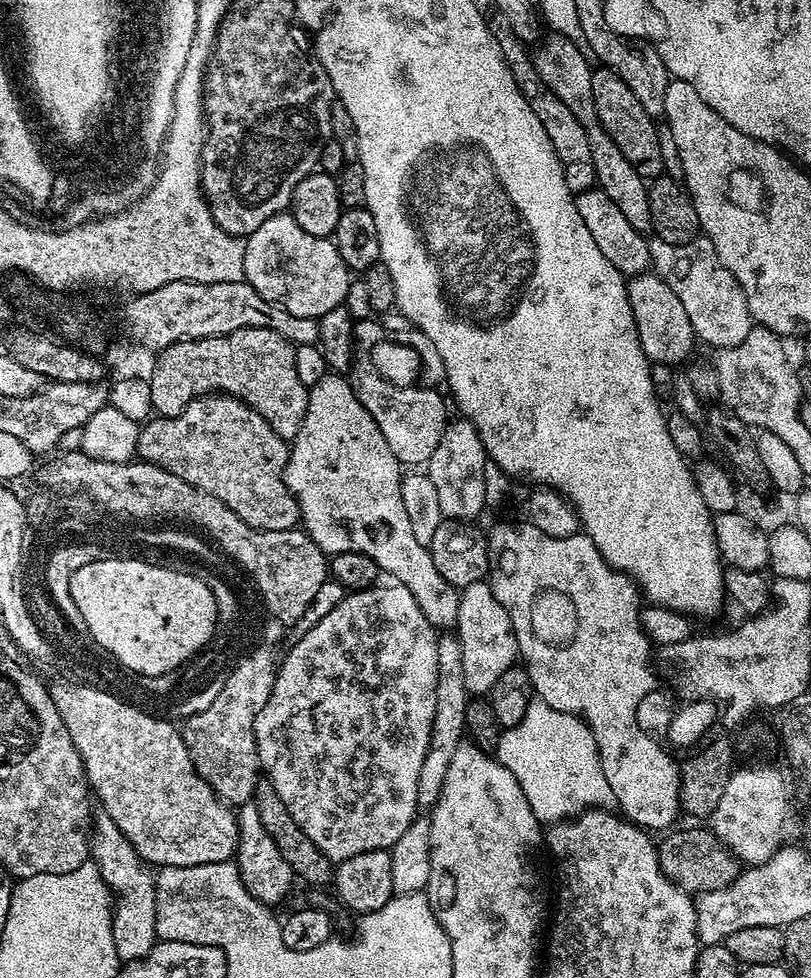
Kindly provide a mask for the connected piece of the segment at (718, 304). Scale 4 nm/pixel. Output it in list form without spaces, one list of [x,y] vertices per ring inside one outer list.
[[[701,234],[690,242],[675,245],[671,252],[672,265],[666,271],[666,279],[682,301],[697,341],[701,345],[709,344],[712,350],[738,346],[738,342],[750,334],[754,321],[746,294],[742,286],[738,286],[738,278],[734,278],[734,274],[722,266],[722,258],[718,258],[718,250],[714,250],[712,239]]]

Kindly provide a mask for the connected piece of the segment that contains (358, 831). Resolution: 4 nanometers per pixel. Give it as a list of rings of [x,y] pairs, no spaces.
[[[388,582],[385,588],[380,587],[373,586],[371,588],[364,588],[360,592],[348,592],[342,598],[342,602],[338,602],[338,606],[334,606],[334,610],[330,610],[330,614],[326,614],[326,618],[322,622],[318,622],[318,626],[314,626],[314,630],[306,630],[306,634],[302,634],[302,638],[295,641],[292,649],[285,654],[284,660],[282,656],[282,659],[279,661],[276,670],[276,681],[270,690],[270,698],[266,698],[266,706],[262,706],[262,710],[258,710],[256,721],[254,722],[256,756],[260,759],[260,768],[263,775],[274,786],[278,798],[282,798],[282,802],[286,802],[286,810],[290,810],[290,818],[294,818],[294,822],[298,822],[302,834],[306,834],[306,838],[310,838],[310,842],[314,842],[314,846],[318,846],[318,850],[322,850],[322,854],[326,854],[326,858],[333,862],[341,862],[353,858],[354,855],[366,854],[368,851],[391,849],[392,844],[398,842],[398,838],[402,838],[402,834],[406,834],[406,830],[418,816],[416,806],[418,802],[418,774],[422,771],[422,762],[426,759],[426,750],[430,746],[430,730],[434,726],[434,694],[438,694],[437,629],[432,627],[432,623],[426,618],[426,614],[422,614],[418,602],[414,602],[414,594],[410,594],[410,590],[406,590],[406,586],[395,582]]]

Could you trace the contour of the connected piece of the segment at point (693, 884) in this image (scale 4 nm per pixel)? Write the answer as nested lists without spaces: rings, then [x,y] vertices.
[[[707,827],[680,828],[669,831],[664,841],[659,841],[660,869],[672,884],[689,894],[699,894],[710,890],[722,890],[734,882],[742,868],[732,851],[724,845]]]

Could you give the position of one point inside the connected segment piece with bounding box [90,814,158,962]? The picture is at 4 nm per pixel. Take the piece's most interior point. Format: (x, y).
(135, 931)

